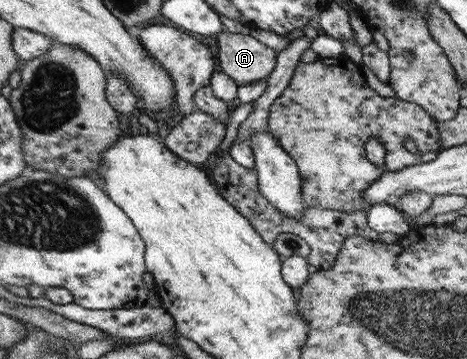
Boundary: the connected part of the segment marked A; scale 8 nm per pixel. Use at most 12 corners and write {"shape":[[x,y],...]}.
{"shape":[[225,30],[219,66],[237,85],[267,80],[276,50]]}

